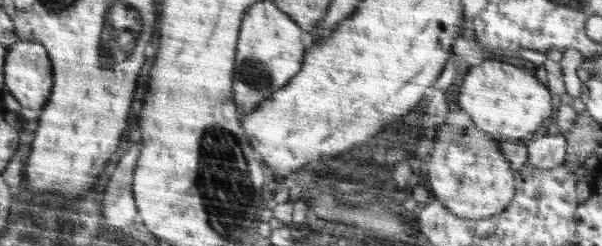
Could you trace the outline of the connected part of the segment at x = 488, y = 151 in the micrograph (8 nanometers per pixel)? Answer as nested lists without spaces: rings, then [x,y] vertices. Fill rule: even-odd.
[[[451,122],[441,125],[436,134],[435,149],[429,156],[430,161],[425,166],[428,166],[427,181],[433,198],[443,202],[455,216],[479,220],[498,215],[513,202],[513,194],[517,194],[513,172],[499,152],[497,142],[491,140],[490,133],[475,125],[467,128]]]

